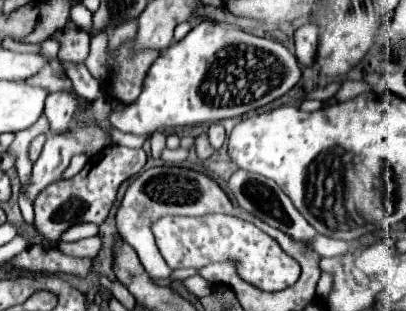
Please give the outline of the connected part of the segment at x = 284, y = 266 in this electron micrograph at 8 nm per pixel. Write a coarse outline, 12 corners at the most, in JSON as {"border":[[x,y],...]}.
{"border":[[232,215],[152,225],[172,269],[234,260],[262,291],[294,285],[300,265]]}

